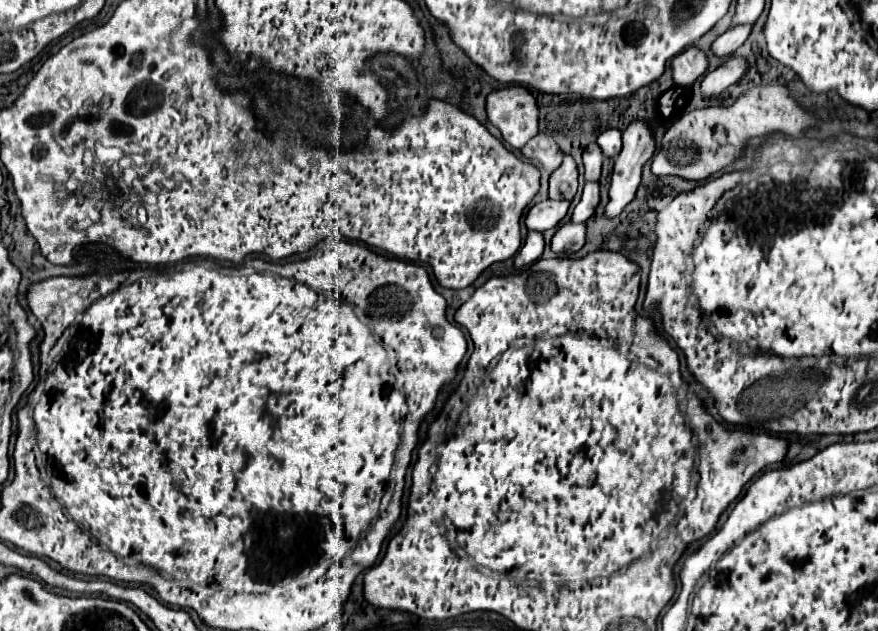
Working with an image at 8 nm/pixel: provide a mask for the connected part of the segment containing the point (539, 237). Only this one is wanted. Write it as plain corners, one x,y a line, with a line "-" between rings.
529,232
527,234
527,240
525,244
519,248
519,252
515,254
515,268
517,270
523,270
527,266
531,266
535,260
541,258
543,254
543,248
545,248
545,240
543,240
543,234
541,232

